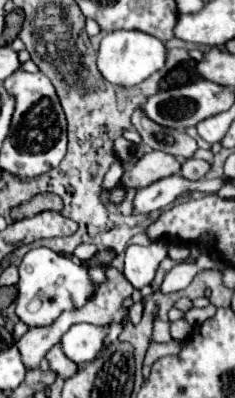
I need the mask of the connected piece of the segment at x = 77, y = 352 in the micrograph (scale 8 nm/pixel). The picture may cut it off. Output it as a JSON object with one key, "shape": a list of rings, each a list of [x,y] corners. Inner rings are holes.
{"shape":[[[74,324],[62,336],[60,344],[70,360],[74,360],[76,364],[88,364],[102,352],[104,338],[106,338],[106,326]]]}

